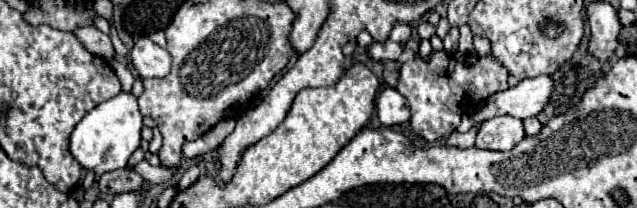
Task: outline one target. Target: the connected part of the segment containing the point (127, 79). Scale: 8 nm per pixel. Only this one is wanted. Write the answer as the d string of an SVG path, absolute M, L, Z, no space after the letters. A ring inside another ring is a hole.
M115 60L110 61L110 64L113 65L117 73L117 76L119 77L119 80L121 81L122 90L124 92L131 92L134 81L135 81L133 74L127 67L122 66L121 64L119 64L119 66L117 67L114 61Z

